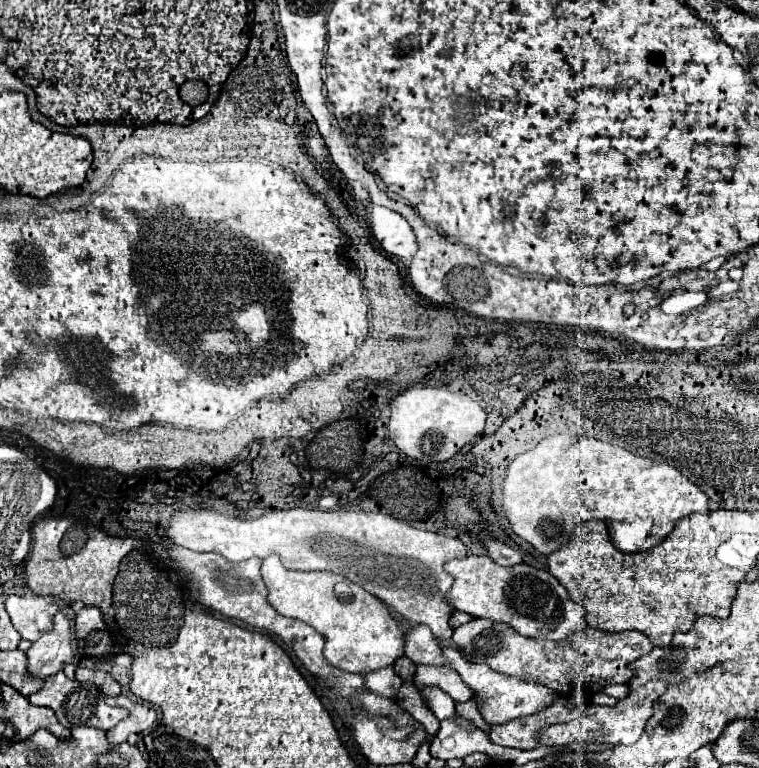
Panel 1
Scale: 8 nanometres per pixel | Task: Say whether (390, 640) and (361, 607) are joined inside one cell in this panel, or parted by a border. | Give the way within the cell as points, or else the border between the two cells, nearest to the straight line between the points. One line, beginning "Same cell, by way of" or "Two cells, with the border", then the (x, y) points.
Same cell, by way of (373, 644)

